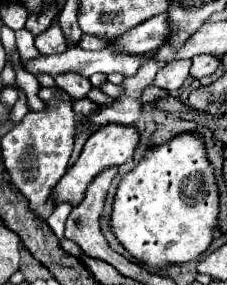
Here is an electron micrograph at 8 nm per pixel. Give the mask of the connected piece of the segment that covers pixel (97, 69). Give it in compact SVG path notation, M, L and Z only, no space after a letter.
M81 47L67 49L59 55L41 55L33 61L23 61L25 69L29 73L49 73L51 77L63 71L75 71L85 77L91 77L93 73L121 73L125 77L133 77L141 65L139 55L125 55L115 53L113 49L105 47L101 51L85 51Z

